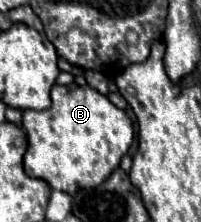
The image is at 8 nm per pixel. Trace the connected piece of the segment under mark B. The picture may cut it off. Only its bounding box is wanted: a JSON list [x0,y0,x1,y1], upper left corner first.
[22,85,134,193]

